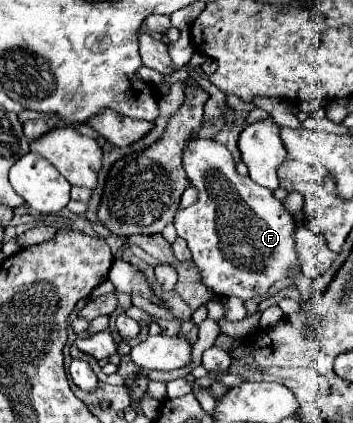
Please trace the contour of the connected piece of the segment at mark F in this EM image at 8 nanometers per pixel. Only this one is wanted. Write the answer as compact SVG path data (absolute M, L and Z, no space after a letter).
M194 139L194 147L188 145L184 151L184 169L190 183L198 189L198 201L178 211L178 215L174 217L174 227L178 237L186 239L202 283L210 287L218 297L234 295L242 301L250 301L254 297L270 297L274 283L290 277L290 269L300 267L294 241L296 225L292 215L270 189L250 181L250 177L238 175L234 157L224 145L216 143L214 139Z

